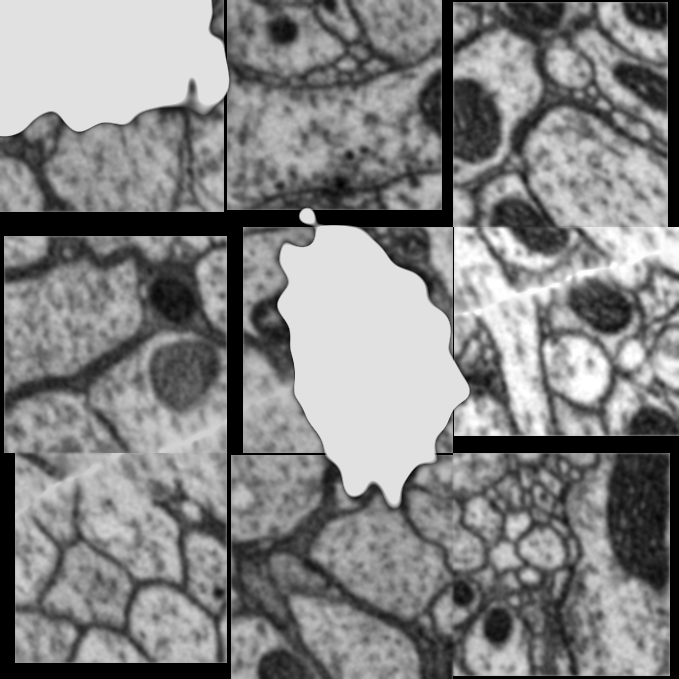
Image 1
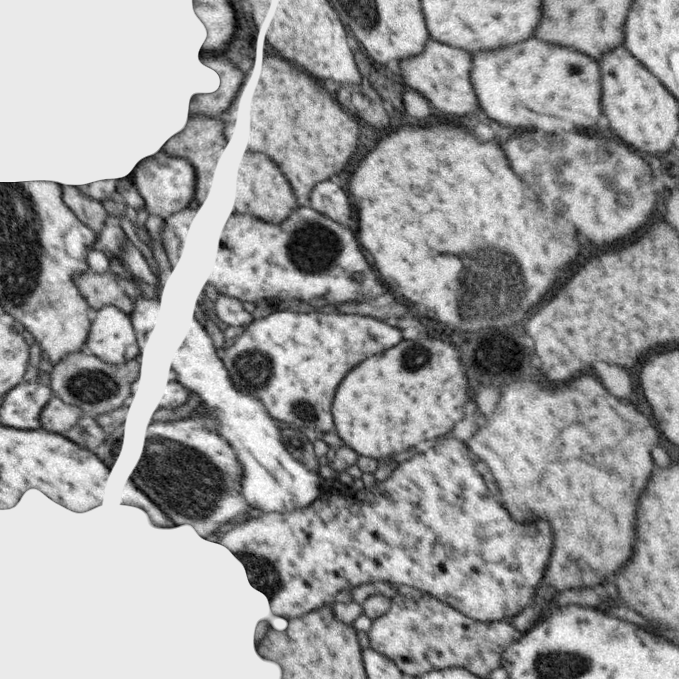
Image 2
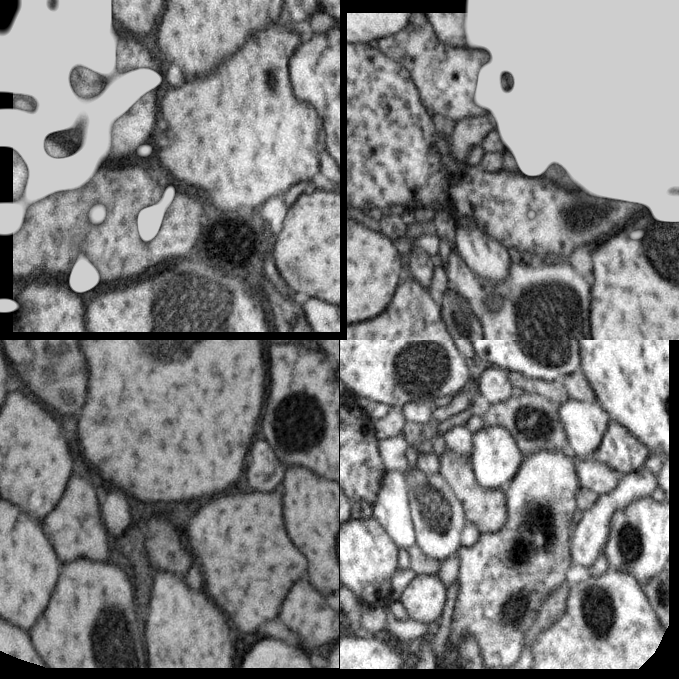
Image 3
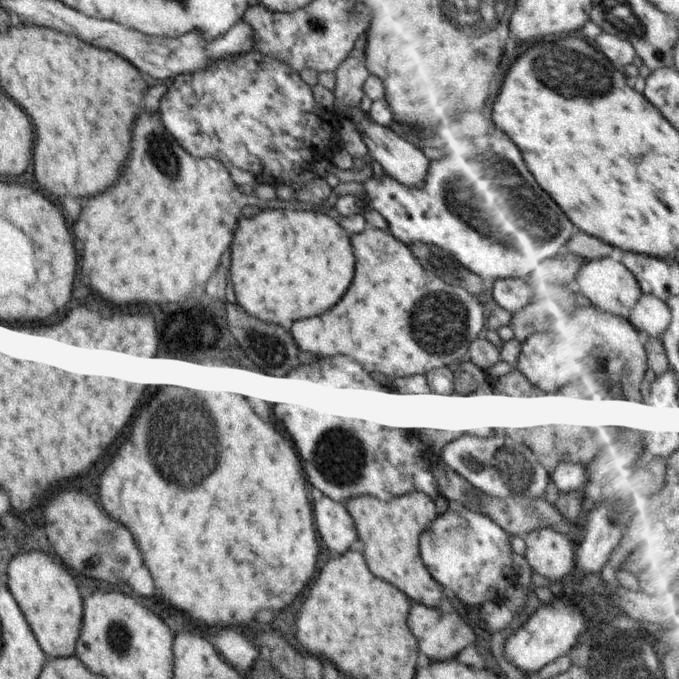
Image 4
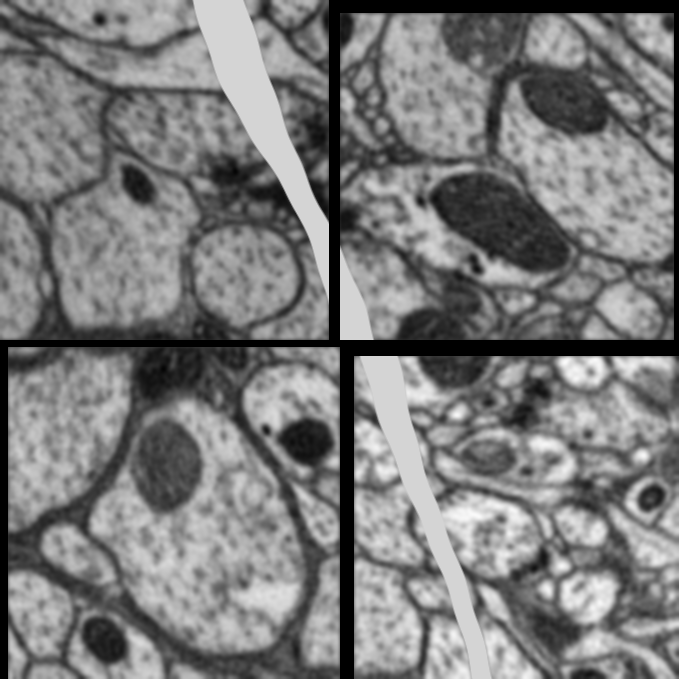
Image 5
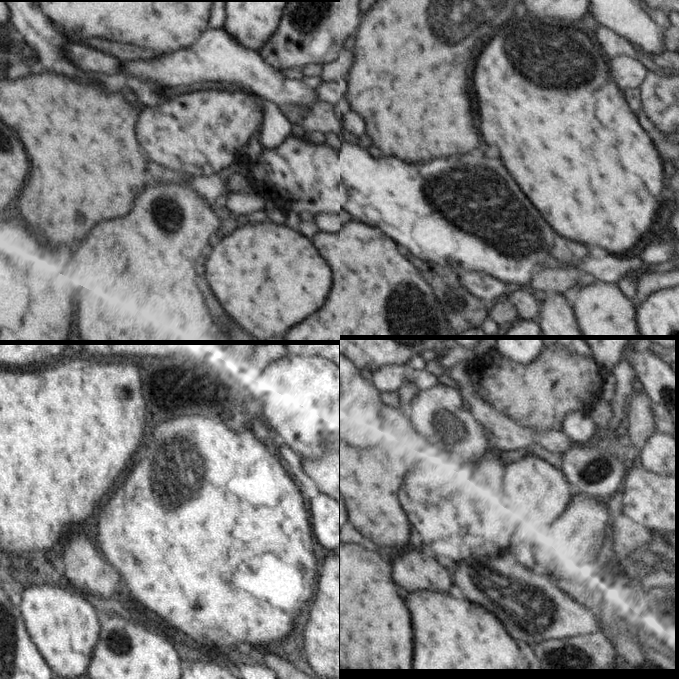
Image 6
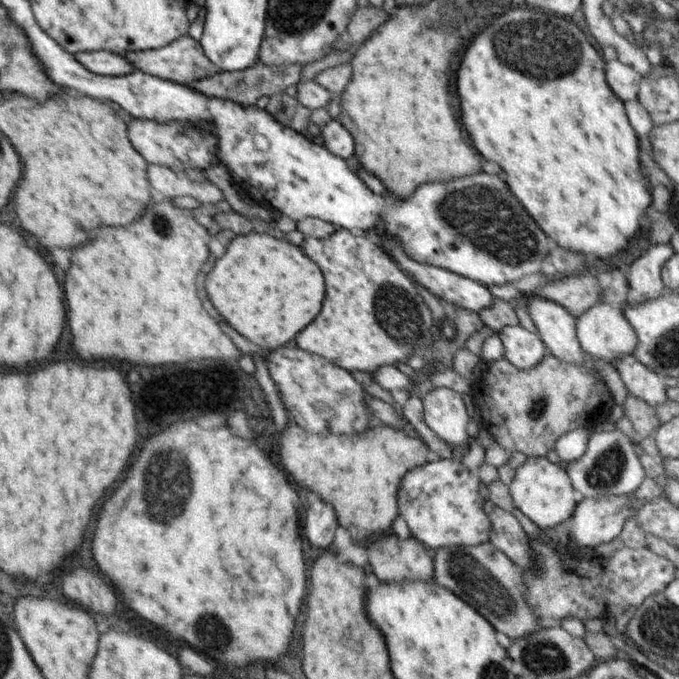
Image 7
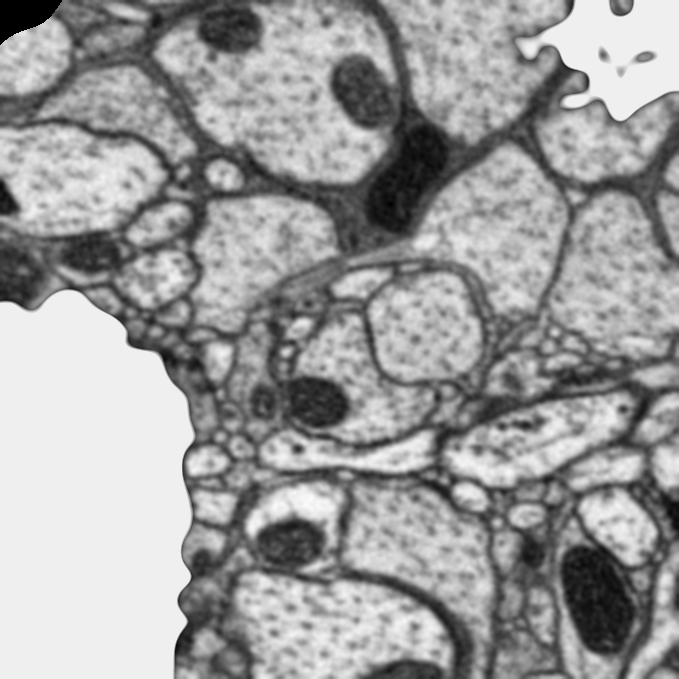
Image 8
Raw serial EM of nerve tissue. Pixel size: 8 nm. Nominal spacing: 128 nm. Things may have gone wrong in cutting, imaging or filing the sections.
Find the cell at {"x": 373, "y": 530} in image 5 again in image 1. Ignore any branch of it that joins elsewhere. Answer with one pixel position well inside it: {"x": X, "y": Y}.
{"x": 451, "y": 522}

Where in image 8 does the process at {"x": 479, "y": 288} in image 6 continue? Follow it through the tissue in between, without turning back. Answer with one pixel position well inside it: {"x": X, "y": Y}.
{"x": 287, "y": 450}

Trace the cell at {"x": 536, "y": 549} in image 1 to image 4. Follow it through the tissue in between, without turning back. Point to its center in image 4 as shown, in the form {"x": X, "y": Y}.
{"x": 551, "y": 553}

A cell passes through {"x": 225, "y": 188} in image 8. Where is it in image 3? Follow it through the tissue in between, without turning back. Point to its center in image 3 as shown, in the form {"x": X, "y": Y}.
{"x": 264, "y": 473}

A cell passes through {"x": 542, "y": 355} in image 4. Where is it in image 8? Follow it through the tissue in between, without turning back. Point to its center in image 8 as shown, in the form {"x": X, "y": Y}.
{"x": 207, "y": 459}

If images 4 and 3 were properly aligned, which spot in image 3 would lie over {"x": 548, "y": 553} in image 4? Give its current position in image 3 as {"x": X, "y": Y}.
{"x": 427, "y": 589}

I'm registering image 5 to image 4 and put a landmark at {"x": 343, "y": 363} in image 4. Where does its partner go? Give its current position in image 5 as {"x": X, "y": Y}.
{"x": 316, "y": 379}

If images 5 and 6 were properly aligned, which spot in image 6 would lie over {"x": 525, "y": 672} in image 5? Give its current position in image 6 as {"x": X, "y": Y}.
{"x": 506, "y": 660}

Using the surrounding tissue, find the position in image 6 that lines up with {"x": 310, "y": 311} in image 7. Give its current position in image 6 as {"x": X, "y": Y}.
{"x": 308, "y": 308}

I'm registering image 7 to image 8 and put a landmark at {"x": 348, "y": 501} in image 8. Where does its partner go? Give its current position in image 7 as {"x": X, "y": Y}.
{"x": 424, "y": 213}

